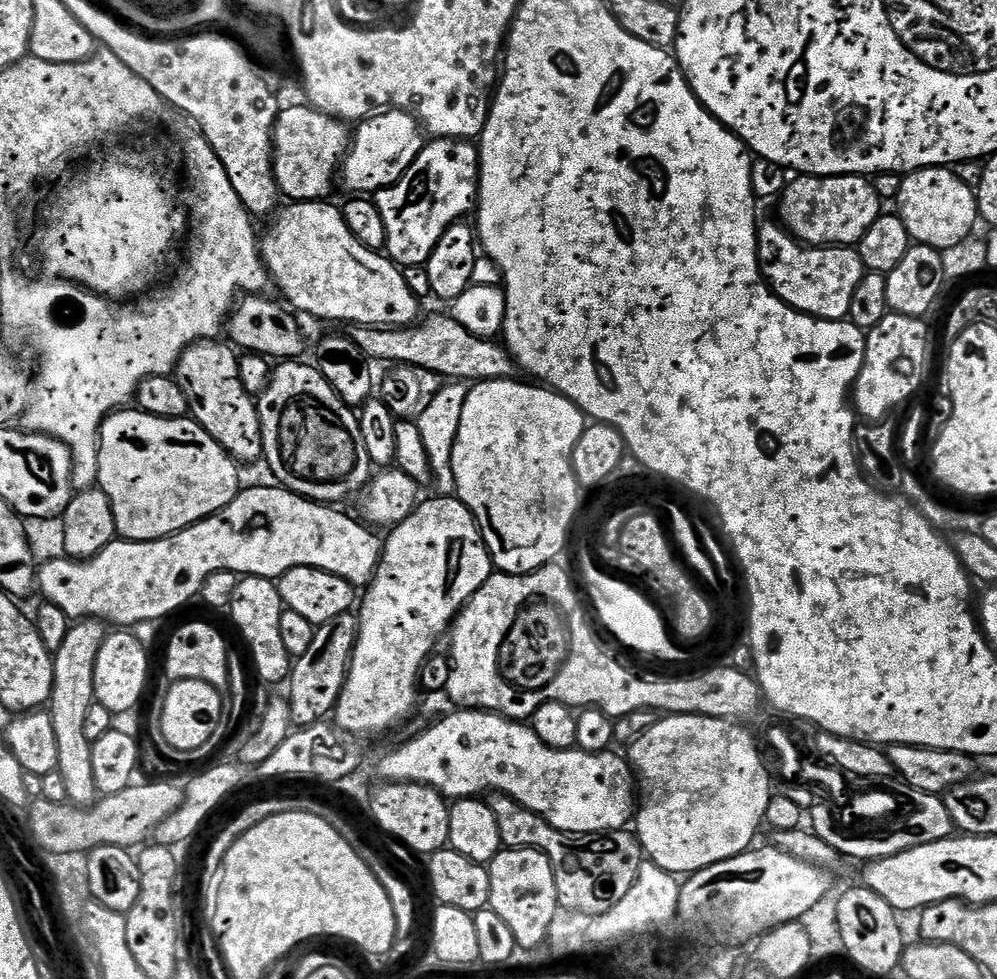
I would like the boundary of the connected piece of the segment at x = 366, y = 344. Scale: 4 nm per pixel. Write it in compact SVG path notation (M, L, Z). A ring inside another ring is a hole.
M451 314L432 316L406 328L381 328L356 326L351 329L351 340L363 350L369 361L389 360L389 365L412 365L425 368L438 377L452 382L479 382L481 380L506 380L517 375L513 360L503 343L470 334Z

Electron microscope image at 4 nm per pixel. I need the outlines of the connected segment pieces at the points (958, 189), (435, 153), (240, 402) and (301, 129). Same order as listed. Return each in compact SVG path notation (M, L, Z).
M951 167L920 168L903 177L900 193L894 199L900 204L898 214L917 244L925 244L937 250L959 248L973 235L978 225L978 209L975 191L956 178Z
M433 139L431 142L425 143L424 149L418 154L418 158L414 158L414 162L404 171L402 178L397 184L391 184L388 188L384 188L381 192L375 193L374 202L378 206L378 210L382 214L382 222L386 222L386 255L393 264L397 266L424 266L427 265L430 254L438 246L438 238L442 238L442 234L446 234L446 230L452 224L461 223L465 219L464 215L471 213L474 208L474 201L477 199L480 191L480 154L475 143L467 140L441 140Z
M214 339L200 340L197 344L190 345L178 362L174 379L178 382L178 386L182 386L182 394L186 394L191 419L198 421L202 430L206 430L206 434L210 434L210 438L214 438L214 442L218 442L222 450L230 453L233 460L241 465L252 464L256 459L259 461L264 455L260 409L254 396L248 393L243 378L240 377L240 360L236 357L237 349L231 343L220 343L219 339Z
M311 106L303 107L281 107L272 131L272 169L281 197L292 202L323 201L331 197L328 195L332 192L332 183L337 183L346 146L344 148L344 140L339 136L340 126L335 116L328 116Z

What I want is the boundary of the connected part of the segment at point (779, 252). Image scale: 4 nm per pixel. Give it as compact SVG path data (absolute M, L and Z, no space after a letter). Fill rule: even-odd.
M779 223L759 225L758 258L760 272L772 293L784 304L789 304L795 312L804 312L815 316L817 320L843 320L850 310L850 301L854 299L854 290L862 282L866 271L859 251L852 246L809 246L800 243L787 228Z

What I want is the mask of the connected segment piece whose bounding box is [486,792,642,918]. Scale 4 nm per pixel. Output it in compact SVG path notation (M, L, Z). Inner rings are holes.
M500 792L491 793L486 803L490 810L494 810L500 843L504 848L533 848L550 858L554 886L558 886L558 902L563 911L581 912L584 918L604 915L622 901L638 878L642 849L631 831L563 832Z

